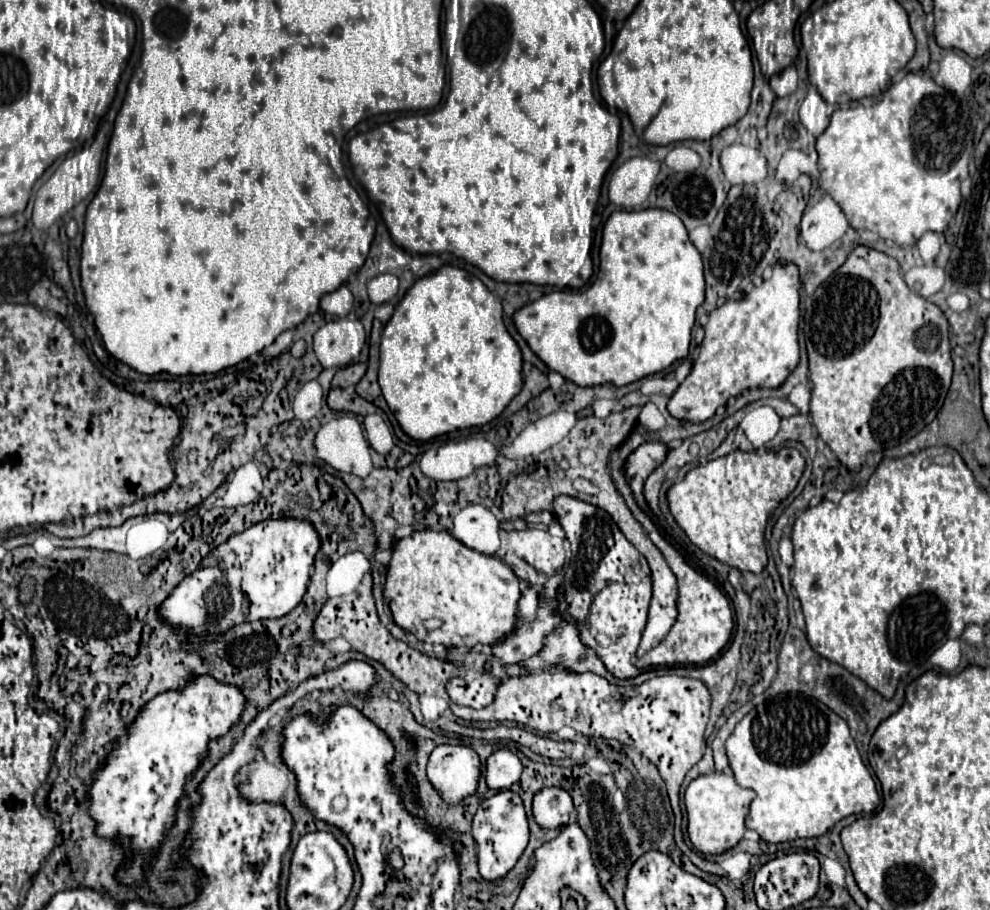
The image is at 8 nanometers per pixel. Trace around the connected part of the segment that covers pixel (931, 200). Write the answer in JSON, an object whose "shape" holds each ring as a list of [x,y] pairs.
{"shape":[[[907,73],[899,83],[893,83],[887,89],[887,93],[883,95],[883,99],[879,103],[873,103],[873,105],[857,105],[857,107],[849,107],[849,109],[837,109],[831,115],[829,127],[817,137],[821,189],[837,201],[837,205],[845,211],[847,221],[849,221],[849,225],[853,229],[869,229],[869,231],[877,233],[881,239],[889,239],[895,245],[909,247],[909,245],[915,245],[919,241],[919,237],[923,233],[927,233],[927,231],[943,233],[945,227],[949,225],[949,221],[953,219],[953,215],[957,213],[959,203],[961,203],[961,181],[967,177],[967,163],[969,163],[971,151],[973,151],[973,133],[969,129],[967,109],[961,105],[961,99],[955,97],[951,91],[943,89],[941,85],[937,85],[929,77],[921,77],[921,75],[915,75],[915,73]]]}

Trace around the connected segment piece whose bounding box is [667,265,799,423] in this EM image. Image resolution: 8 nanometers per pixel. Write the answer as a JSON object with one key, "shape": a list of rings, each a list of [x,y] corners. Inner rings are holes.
{"shape":[[[775,265],[773,277],[763,281],[759,287],[753,287],[749,295],[739,301],[727,301],[725,305],[713,309],[709,313],[709,321],[703,327],[705,339],[701,343],[701,351],[697,361],[693,363],[691,373],[679,385],[679,389],[669,399],[669,413],[679,421],[701,423],[715,415],[719,405],[725,405],[729,397],[737,397],[745,389],[753,387],[779,387],[787,375],[799,363],[799,343],[797,343],[797,327],[799,327],[799,275],[795,265]]]}

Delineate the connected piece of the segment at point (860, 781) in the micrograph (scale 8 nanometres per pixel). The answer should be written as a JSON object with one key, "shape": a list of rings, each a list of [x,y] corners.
{"shape":[[[785,693],[763,701],[737,723],[725,747],[737,783],[757,793],[749,807],[745,825],[747,829],[757,831],[759,837],[767,843],[783,843],[797,837],[821,837],[843,817],[859,813],[869,815],[881,803],[875,781],[861,761],[847,723],[813,697]]]}

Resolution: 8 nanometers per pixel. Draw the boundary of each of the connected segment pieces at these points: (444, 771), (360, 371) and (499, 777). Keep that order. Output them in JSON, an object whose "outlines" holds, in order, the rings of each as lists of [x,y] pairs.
{"outlines":[[[[439,745],[431,755],[427,773],[435,791],[439,791],[447,803],[457,805],[477,793],[481,759],[471,747]]],[[[353,363],[353,365],[347,365],[343,369],[339,369],[333,377],[333,387],[351,387],[351,385],[357,385],[359,379],[365,375],[365,369],[367,365],[365,363]]],[[[499,749],[487,759],[485,779],[491,789],[509,789],[521,777],[521,761],[509,749]]]]}

